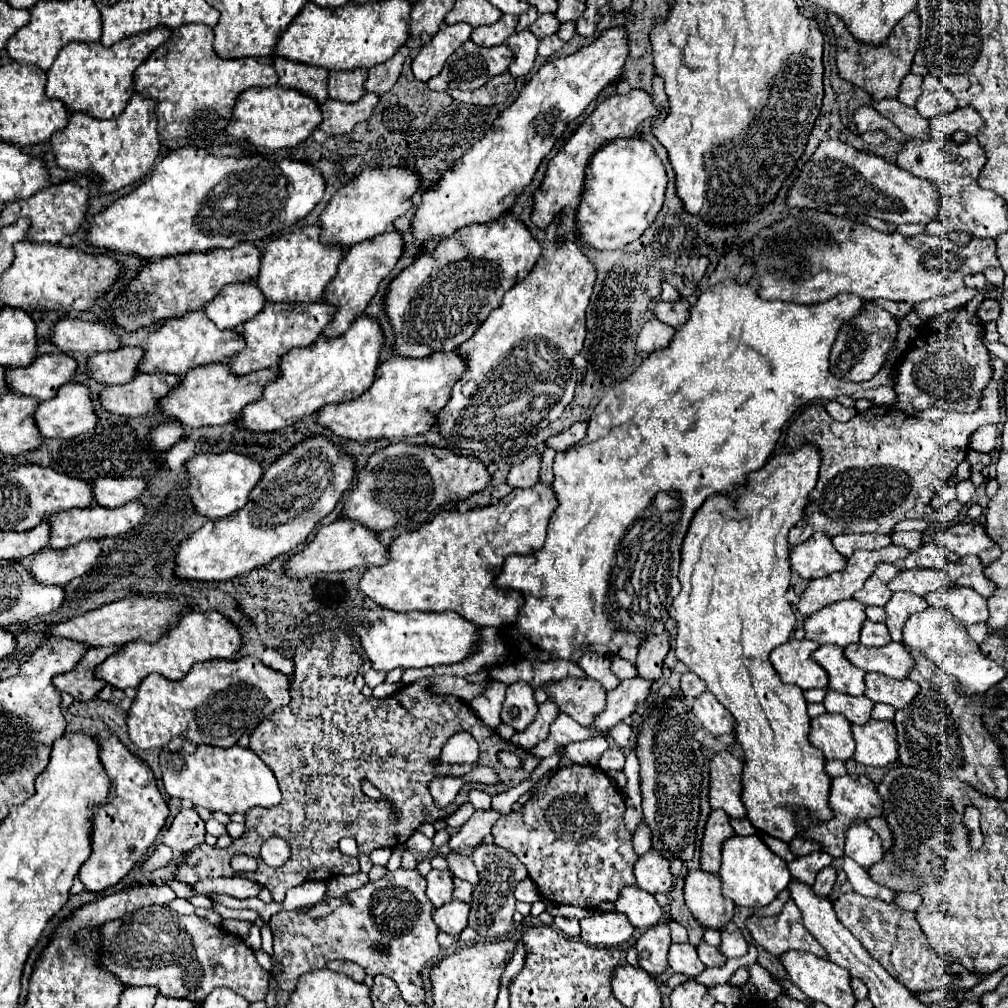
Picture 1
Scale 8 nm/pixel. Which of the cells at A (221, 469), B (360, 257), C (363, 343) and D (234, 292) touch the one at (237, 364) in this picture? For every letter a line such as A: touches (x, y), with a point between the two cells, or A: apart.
A: apart
B: touches (333, 314)
C: touches (297, 347)
D: touches (254, 317)

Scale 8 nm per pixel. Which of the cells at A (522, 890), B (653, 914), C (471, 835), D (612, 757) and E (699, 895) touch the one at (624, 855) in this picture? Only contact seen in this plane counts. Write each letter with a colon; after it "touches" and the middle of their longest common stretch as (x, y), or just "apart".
A: touches (536, 886)
B: touches (623, 888)
C: touches (494, 823)
D: touches (600, 769)
E: apart

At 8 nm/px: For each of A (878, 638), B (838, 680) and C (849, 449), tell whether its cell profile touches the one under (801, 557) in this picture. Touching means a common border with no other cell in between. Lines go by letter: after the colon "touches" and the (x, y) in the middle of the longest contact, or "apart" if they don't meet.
A: apart
B: apart
C: touches (809, 537)

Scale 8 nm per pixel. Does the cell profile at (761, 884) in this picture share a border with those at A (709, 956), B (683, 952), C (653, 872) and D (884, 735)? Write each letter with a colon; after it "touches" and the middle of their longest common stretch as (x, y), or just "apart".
A: apart
B: apart
C: apart
D: apart

